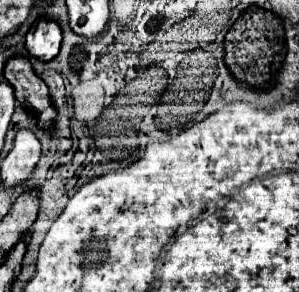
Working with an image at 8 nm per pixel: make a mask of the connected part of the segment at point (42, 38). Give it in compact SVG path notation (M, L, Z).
M40 21L26 35L26 49L40 61L52 61L62 43L62 31L56 21Z

